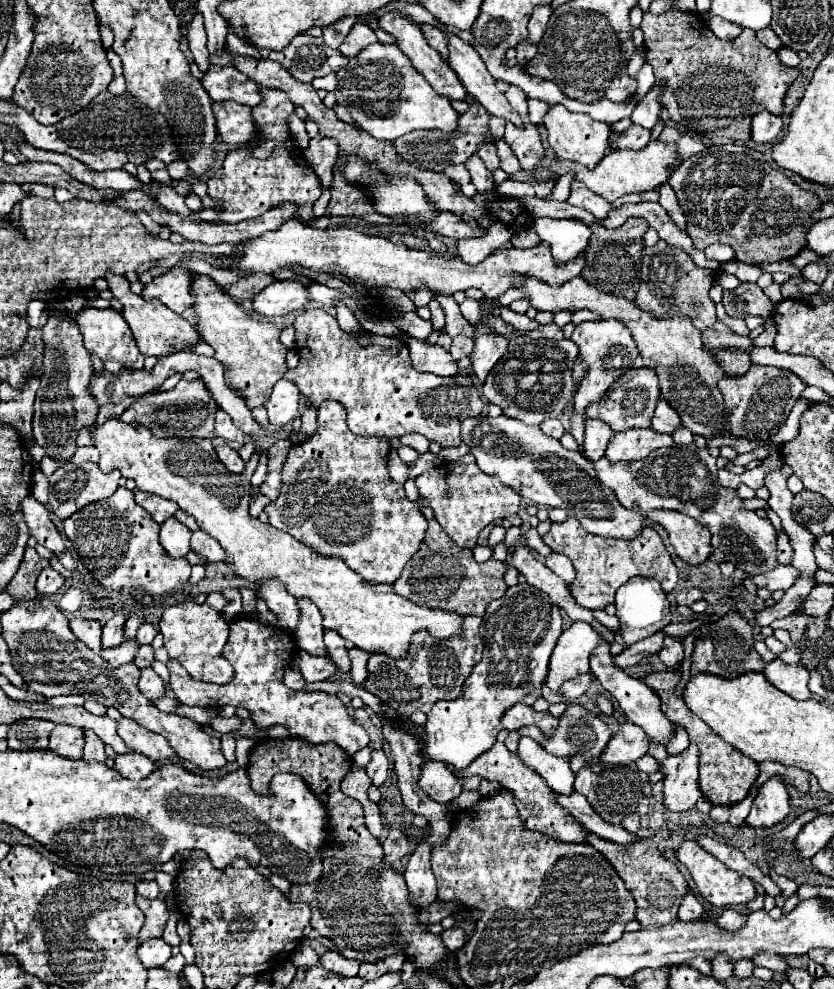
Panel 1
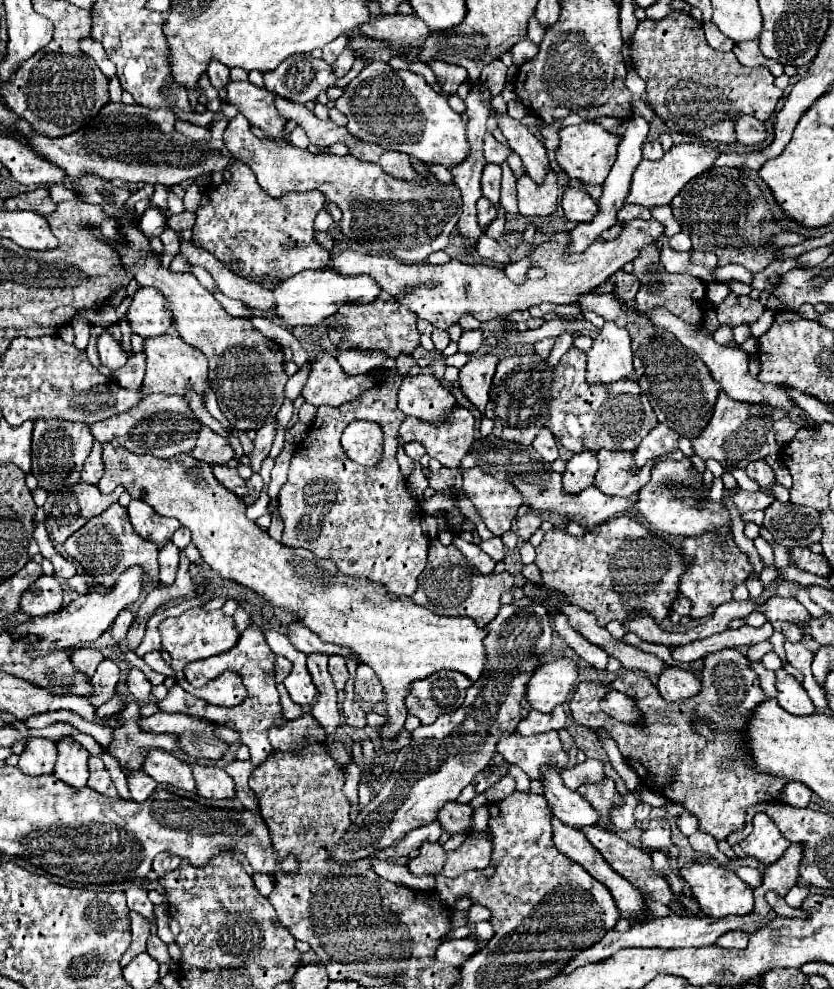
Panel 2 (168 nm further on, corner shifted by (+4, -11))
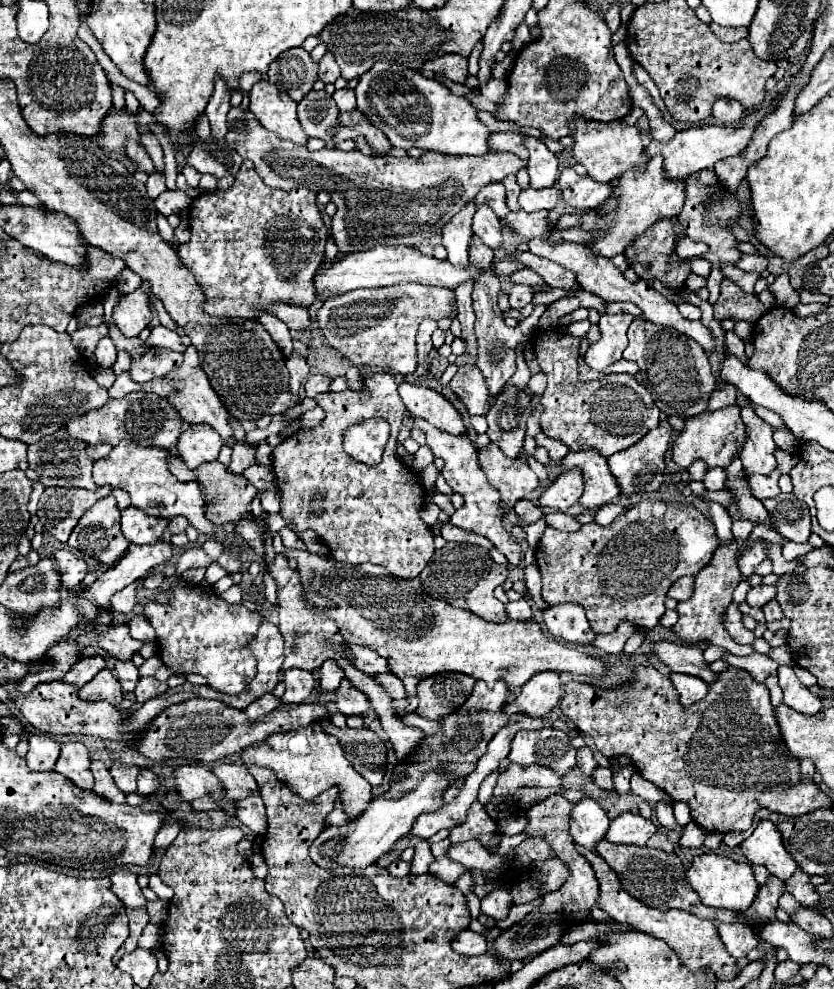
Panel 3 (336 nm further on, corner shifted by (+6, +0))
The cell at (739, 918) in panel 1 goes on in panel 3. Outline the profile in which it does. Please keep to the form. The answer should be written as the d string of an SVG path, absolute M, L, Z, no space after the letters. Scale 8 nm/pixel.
M733 922L733 924L719 924L717 926L719 936L727 948L727 952L735 958L747 956L759 942L759 938L751 932L749 926L741 924L741 922Z

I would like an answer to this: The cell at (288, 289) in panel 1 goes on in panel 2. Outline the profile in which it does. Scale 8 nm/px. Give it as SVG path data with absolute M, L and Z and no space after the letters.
M327 267L319 271L303 271L295 275L295 279L287 279L287 283L277 285L273 293L277 299L277 317L295 327L295 325L319 325L325 317L335 315L339 307L345 303L353 303L353 305L373 303L375 299L379 299L381 287L369 275L349 277Z

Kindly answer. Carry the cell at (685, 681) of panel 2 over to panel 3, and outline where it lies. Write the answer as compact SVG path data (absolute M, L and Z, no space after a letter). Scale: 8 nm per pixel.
M671 674L669 676L675 690L679 692L679 702L683 706L689 706L697 700L701 700L707 694L707 684L703 680L697 680L695 676L689 674Z

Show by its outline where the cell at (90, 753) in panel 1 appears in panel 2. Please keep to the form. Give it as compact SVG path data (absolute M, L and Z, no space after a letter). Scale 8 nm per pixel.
M89 757L89 783L87 787L91 787L97 793L103 793L107 797L117 799L117 789L109 777L109 771L105 767L105 763L101 761L101 757Z

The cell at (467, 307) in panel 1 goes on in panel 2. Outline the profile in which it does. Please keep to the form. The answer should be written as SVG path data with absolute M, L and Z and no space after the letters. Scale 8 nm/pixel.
M481 329L463 331L457 347L459 347L459 353L467 353L467 355L475 353L481 347Z

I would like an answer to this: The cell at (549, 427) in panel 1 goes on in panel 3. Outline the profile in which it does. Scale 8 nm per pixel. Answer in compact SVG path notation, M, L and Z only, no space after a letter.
M539 432L535 436L535 442L537 442L537 446L543 446L553 460L561 460L569 452L569 448L565 444L561 444L559 440L553 440L553 438L545 436L545 432Z

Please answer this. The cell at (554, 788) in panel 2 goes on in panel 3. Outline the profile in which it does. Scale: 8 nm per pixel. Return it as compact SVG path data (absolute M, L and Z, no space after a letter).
M581 798L573 806L569 826L573 840L595 852L595 842L601 840L609 828L609 818L595 800Z

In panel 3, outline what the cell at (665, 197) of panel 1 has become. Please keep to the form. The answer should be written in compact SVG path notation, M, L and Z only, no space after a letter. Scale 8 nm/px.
M691 258L689 260L689 266L695 274L699 276L709 276L709 270L711 270L711 264L705 260L705 258Z

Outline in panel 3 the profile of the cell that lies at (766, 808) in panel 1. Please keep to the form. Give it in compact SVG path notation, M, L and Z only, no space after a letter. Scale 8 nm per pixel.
M761 820L757 824L753 834L741 842L741 852L751 864L763 864L781 880L787 880L797 868L797 862L783 848L781 834L771 820Z

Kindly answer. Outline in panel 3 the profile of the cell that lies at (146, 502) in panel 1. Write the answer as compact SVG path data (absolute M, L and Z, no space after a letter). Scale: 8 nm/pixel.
M129 506L121 512L123 536L131 544L153 544L153 542L157 542L157 540L161 540L167 526L169 526L169 520L149 516L149 514L141 512L141 508Z

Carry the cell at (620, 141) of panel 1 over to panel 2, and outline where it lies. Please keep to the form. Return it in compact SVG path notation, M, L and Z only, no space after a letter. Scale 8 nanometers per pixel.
M655 139L655 141L647 141L645 147L643 147L643 157L645 159L661 159L665 155L661 143Z

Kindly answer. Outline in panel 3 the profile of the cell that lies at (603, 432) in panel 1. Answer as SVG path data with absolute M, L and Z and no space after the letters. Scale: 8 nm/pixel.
M569 468L569 472L563 472L557 480L551 482L551 486L539 496L539 504L543 508L553 508L553 510L565 510L573 506L581 498L581 488L585 486L581 470L579 468Z

